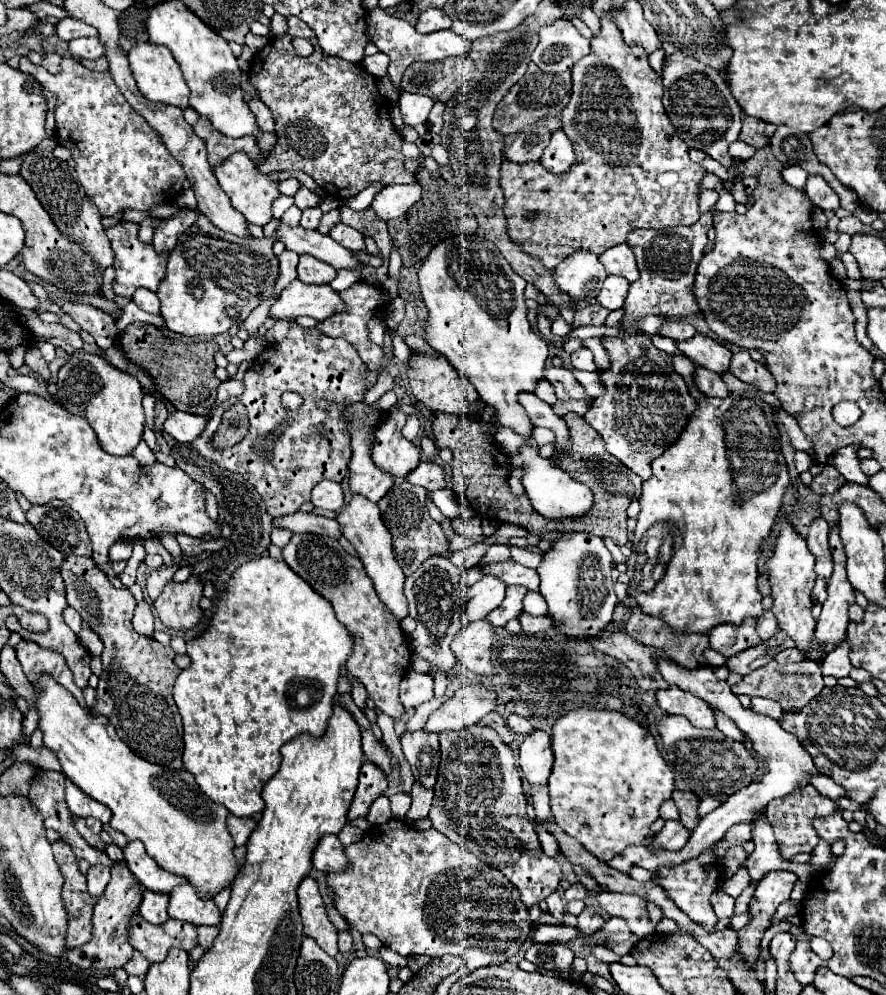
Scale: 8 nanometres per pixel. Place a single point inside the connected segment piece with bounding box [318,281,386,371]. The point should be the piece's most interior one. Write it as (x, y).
(363, 300)

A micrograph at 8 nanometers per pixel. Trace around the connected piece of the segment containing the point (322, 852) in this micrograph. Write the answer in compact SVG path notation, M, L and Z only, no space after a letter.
M324 835L324 839L320 839L312 857L312 865L322 873L348 871L350 863L344 855L344 845L336 835Z

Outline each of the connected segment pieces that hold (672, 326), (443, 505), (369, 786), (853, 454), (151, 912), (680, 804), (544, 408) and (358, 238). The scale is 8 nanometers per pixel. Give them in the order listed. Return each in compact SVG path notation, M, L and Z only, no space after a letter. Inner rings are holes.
M668 321L668 323L662 327L662 331L660 331L660 335L672 337L672 339L676 339L676 341L692 339L692 335L696 335L696 333L698 333L698 331L696 331L690 323L686 323L686 321Z
M438 489L432 493L432 501L434 505L448 517L448 519L454 519L458 513L460 513L460 507L458 507L458 499L454 495L454 491L450 489Z
M364 763L360 769L360 785L356 789L354 801L348 811L348 819L366 817L368 807L376 797L380 797L386 791L386 775L372 763Z
M850 445L850 447L844 447L840 449L832 459L830 463L844 475L846 481L856 481L860 485L868 485L868 477L860 471L860 465L858 465L858 451L862 449L862 445Z
M144 891L144 899L140 905L140 915L152 925L164 925L168 921L168 895Z
M674 789L672 793L672 799L676 801L676 807L680 809L680 821L684 823L686 829L694 829L700 821L700 817L696 815L696 805L698 805L698 797L690 791L680 791L680 789Z
M520 393L520 405L528 411L528 417L532 419L534 425L538 427L546 427L550 431L554 431L556 435L556 445L560 445L560 449L564 449L566 443L570 443L570 433L566 423L554 413L552 405L544 403L542 399L536 397L536 393Z
M344 223L334 225L332 231L330 231L330 237L332 237L336 243L344 245L346 249L350 249L350 251L366 251L364 235L362 235L360 231L356 231L356 229L344 225Z

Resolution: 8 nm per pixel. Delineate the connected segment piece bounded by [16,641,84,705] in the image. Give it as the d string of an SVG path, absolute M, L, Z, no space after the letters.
M20 641L16 645L16 653L30 681L36 681L40 673L50 673L58 683L62 683L68 691L72 691L72 695L80 701L80 705L84 705L82 689L76 687L72 679L72 671L68 671L68 663L64 663L64 657L60 653L48 651L32 641Z

